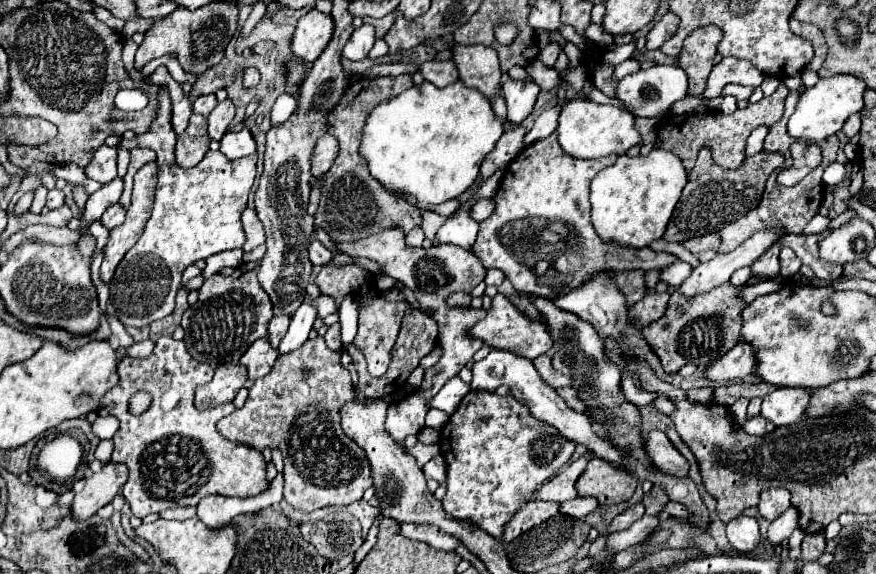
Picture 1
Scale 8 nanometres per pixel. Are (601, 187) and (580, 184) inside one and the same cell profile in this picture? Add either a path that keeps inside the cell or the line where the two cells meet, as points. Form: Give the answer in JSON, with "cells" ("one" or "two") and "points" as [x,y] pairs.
{"cells":"two","points":[[619,156],[614,165],[602,169],[592,179],[589,196],[590,203],[592,204],[592,223],[598,235],[608,242]]}

